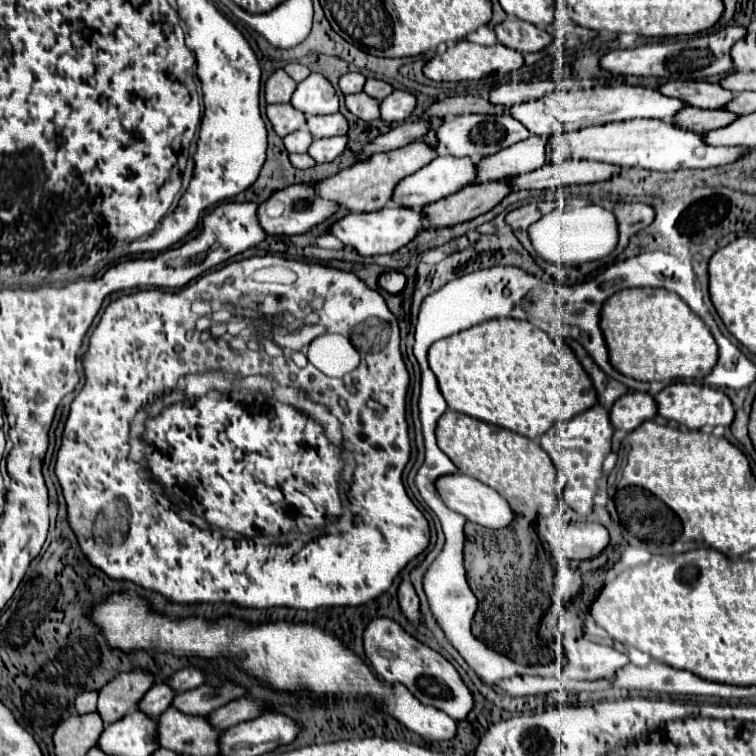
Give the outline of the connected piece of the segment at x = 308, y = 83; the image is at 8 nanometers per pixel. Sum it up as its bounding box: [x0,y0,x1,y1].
[290,72,340,116]

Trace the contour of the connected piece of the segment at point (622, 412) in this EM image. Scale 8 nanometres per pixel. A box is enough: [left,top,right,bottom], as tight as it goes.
[610,392,658,432]

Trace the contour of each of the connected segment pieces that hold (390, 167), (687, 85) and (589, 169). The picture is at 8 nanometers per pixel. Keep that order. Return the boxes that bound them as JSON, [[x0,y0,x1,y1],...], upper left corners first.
[[318,140,442,212],[660,80,736,108],[512,160,618,188]]

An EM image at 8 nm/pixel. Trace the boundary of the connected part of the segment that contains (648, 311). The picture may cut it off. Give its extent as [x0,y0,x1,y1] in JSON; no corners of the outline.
[600,288,718,382]

